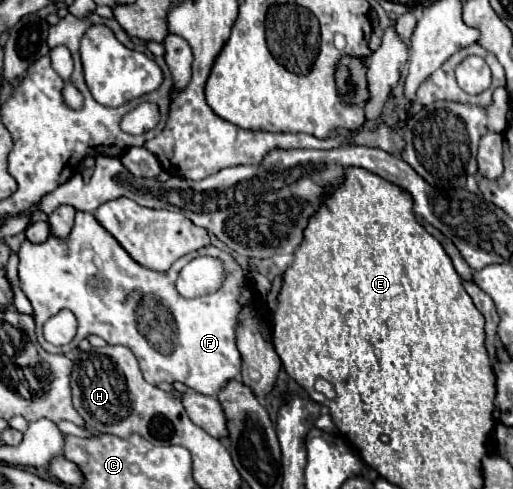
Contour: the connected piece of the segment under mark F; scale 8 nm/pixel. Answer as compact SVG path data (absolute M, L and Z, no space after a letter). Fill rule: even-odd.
M78 211L74 227L66 239L50 235L44 243L24 241L18 255L20 289L36 311L38 343L50 353L56 353L56 347L44 341L42 325L58 311L70 309L78 319L78 333L72 343L62 347L64 351L78 347L86 335L94 333L108 345L128 347L136 355L148 383L158 385L164 381L180 381L202 395L216 395L228 381L240 381L242 359L236 349L236 327L242 311L240 293L244 289L252 289L252 301L258 301L262 337L270 339L268 313L260 307L260 297L250 285L246 269L242 269L230 253L214 245L180 257L168 271L152 271L136 263L92 213ZM200 255L222 259L228 277L214 295L196 299L180 297L176 291L176 277L186 261Z

